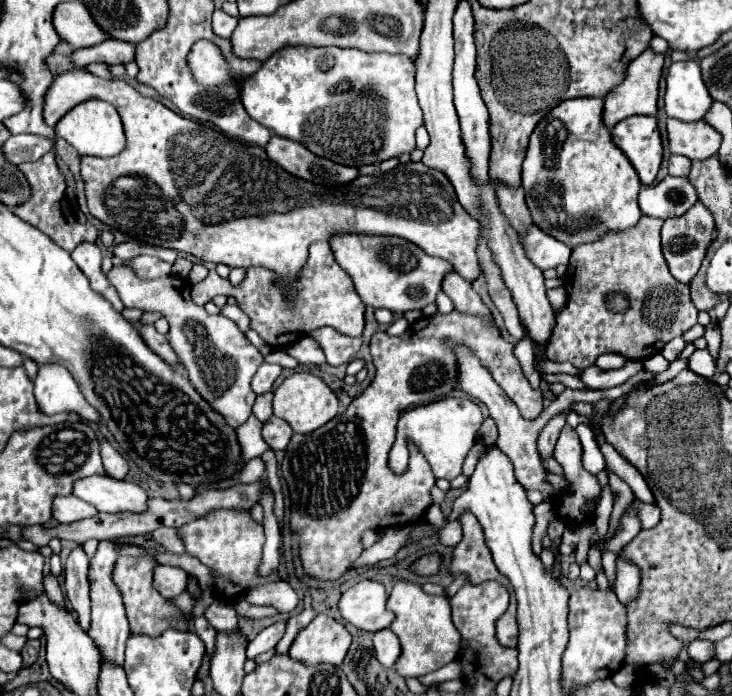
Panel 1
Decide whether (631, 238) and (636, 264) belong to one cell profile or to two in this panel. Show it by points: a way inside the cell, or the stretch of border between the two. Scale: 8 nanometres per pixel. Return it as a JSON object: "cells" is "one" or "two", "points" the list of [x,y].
{"cells":"one","points":[[626,252]]}

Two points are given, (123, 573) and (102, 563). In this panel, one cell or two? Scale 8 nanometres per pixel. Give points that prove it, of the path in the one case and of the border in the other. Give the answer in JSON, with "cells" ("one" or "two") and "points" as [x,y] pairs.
{"cells":"two","points":[[119,556],[116,564],[113,566],[112,579],[113,584],[116,585],[121,593],[131,633]]}

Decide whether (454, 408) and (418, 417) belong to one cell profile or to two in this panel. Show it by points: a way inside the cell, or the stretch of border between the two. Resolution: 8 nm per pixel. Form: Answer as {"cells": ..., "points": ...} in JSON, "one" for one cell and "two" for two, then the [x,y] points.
{"cells":"one","points":[[436,410]]}

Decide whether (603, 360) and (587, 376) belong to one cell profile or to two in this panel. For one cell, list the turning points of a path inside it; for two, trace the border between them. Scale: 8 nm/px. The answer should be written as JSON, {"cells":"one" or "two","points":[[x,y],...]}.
{"cells":"two","points":[[595,363],[600,369],[612,370],[623,367],[626,364],[626,361],[629,360]]}

